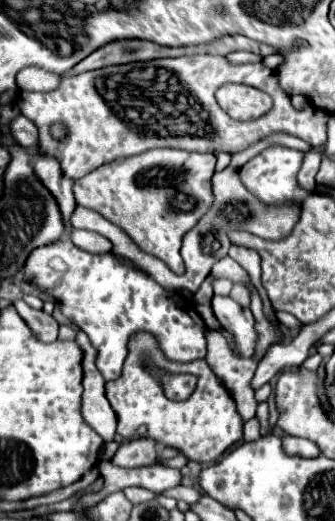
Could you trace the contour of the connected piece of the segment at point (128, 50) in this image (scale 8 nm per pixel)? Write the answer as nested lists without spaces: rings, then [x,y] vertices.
[[[115,41],[107,43],[101,49],[93,51],[89,57],[85,57],[81,63],[77,63],[71,73],[83,73],[91,69],[101,69],[107,65],[121,65],[121,63],[133,63],[133,61],[151,61],[159,57],[181,57],[189,55],[189,47],[163,47],[151,41]]]

